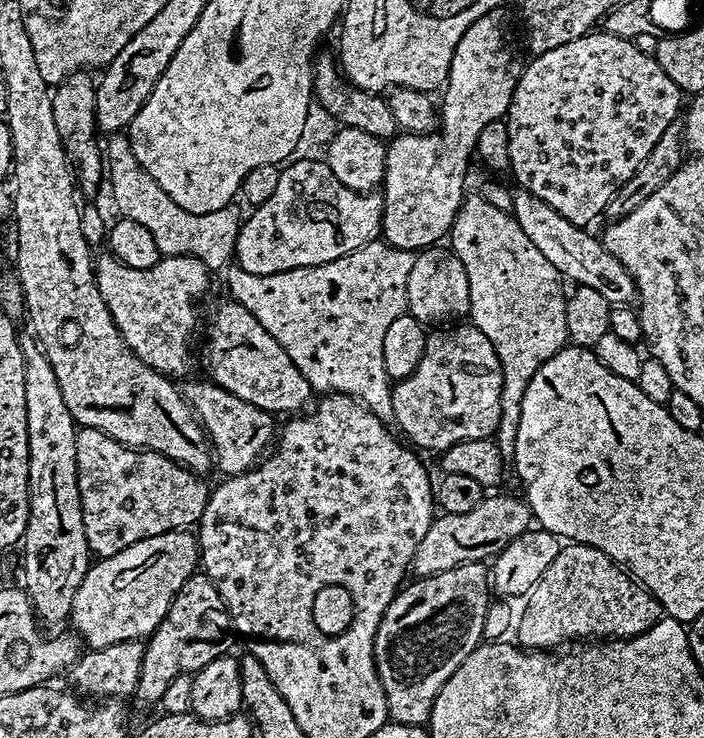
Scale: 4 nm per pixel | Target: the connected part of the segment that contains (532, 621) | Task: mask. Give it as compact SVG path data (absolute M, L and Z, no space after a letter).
M565 543L559 554L546 567L545 573L538 578L526 596L528 605L524 613L519 613L518 627L514 635L519 643L528 650L548 650L551 644L572 640L575 636L600 636L596 638L627 638L642 634L654 626L665 615L661 604L644 589L643 584L632 579L631 575L615 560L611 560L602 550L589 544Z

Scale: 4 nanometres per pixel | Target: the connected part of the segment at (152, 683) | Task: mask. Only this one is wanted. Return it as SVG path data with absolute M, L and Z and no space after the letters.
M203 574L192 575L189 580L185 580L182 590L172 599L164 620L147 637L135 699L158 702L162 694L166 694L166 686L170 686L174 678L195 674L211 660L225 655L224 643L228 640L228 632L232 631L232 619L228 616L211 578Z

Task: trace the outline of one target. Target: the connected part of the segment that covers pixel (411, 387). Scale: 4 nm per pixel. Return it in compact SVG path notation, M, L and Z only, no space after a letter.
M460 322L429 335L424 347L424 357L422 362L418 362L414 374L392 388L392 416L417 449L429 448L435 454L443 453L445 448L461 444L464 440L487 440L495 433L500 421L503 381L500 359L490 338L486 338L486 334L482 334L482 330L471 323Z

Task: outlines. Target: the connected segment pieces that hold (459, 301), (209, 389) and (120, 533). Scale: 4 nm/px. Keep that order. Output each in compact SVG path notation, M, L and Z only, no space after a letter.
M444 246L423 249L410 270L408 312L411 316L425 326L444 326L449 322L463 321L469 315L469 306L470 282L456 253Z
M207 379L204 380L192 380L188 385L183 386L184 401L192 409L192 415L200 421L200 426L210 441L211 451L218 461L218 468L220 464L221 470L227 477L247 472L257 463L258 457L261 455L259 452L264 447L267 449L273 439L273 413L264 412L261 408L254 407L250 402L218 387L217 384L209 382Z
M93 428L77 431L76 477L88 547L100 558L118 554L142 538L191 529L204 513L210 491L197 473L170 458L129 448Z

